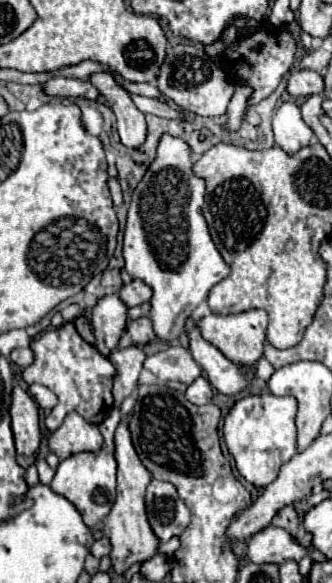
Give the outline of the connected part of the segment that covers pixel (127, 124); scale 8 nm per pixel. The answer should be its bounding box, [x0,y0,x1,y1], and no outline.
[90,72,146,148]

